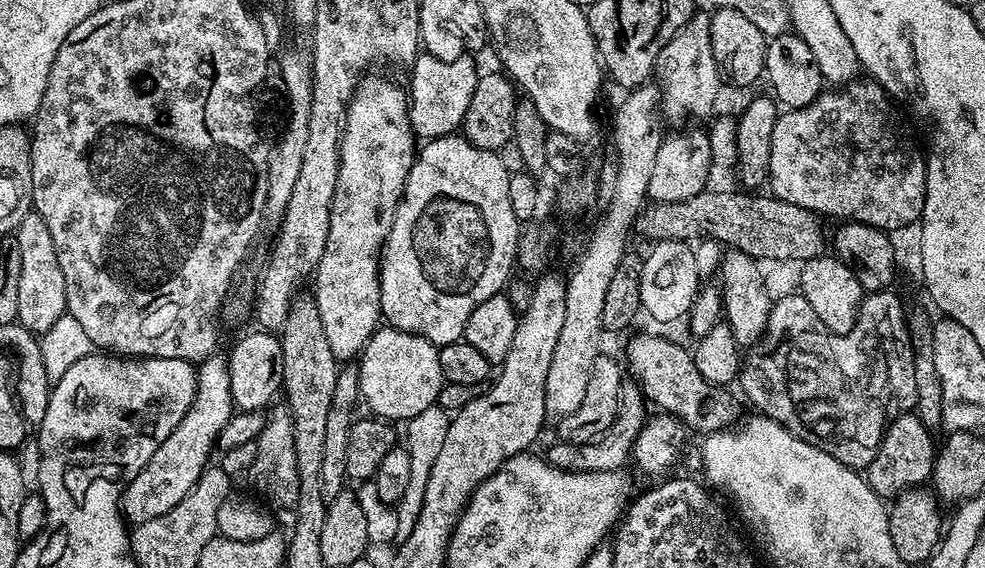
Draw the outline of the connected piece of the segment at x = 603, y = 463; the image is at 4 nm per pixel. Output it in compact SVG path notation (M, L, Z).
M625 381L623 390L620 392L619 410L615 415L614 422L599 437L599 439L586 444L572 444L568 441L555 441L548 452L546 459L555 468L566 469L567 472L615 472L627 465L632 453L634 442L638 434L644 428L648 420L646 414L647 403L643 398L635 381Z

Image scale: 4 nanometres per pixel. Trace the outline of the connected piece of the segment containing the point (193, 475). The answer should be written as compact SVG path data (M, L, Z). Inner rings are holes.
M213 354L199 365L196 397L186 418L172 431L170 438L154 450L154 458L150 458L148 465L129 482L120 496L120 511L129 525L139 526L174 510L174 506L190 494L209 467L212 447L217 447L222 430L231 422L233 415L228 361L220 354Z

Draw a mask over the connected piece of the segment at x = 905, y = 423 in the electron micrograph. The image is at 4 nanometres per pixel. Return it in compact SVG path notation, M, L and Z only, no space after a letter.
M903 414L893 420L878 450L874 454L874 462L866 469L868 485L881 498L895 498L909 488L921 487L931 477L935 466L937 445L932 445L933 433L915 414Z

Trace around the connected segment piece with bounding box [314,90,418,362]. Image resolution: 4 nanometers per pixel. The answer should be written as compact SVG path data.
M374 90L372 94L364 92L360 124L344 124L344 133L340 135L340 169L330 210L330 234L326 234L326 250L322 250L322 258L314 273L314 299L322 317L322 330L326 330L330 350L338 362L355 361L381 327L380 262L417 155L418 137L410 122L407 91L401 96L394 96L388 90Z

